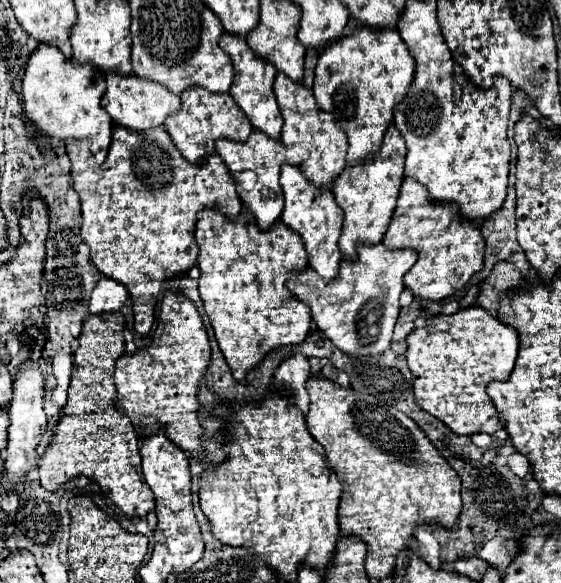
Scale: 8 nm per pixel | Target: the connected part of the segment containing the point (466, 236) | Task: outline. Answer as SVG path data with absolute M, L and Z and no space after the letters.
M408 178L402 182L398 204L382 244L390 250L412 248L418 252L418 262L404 276L404 284L414 292L414 296L426 300L444 300L456 294L464 288L472 274L480 272L484 266L484 236L480 226L460 224L452 204L436 204L424 186Z

